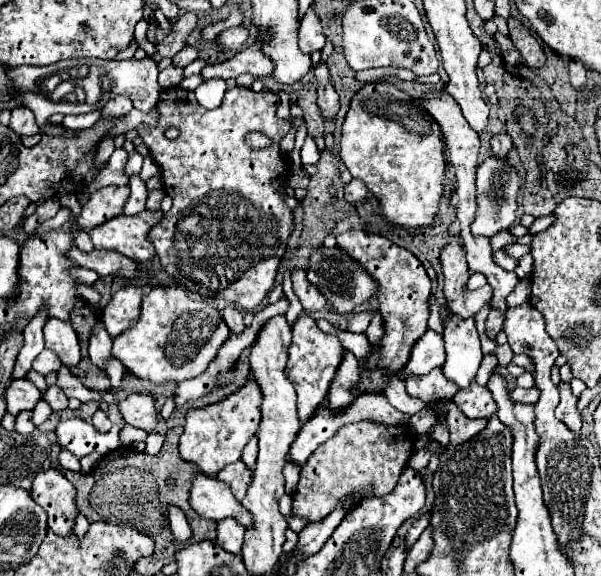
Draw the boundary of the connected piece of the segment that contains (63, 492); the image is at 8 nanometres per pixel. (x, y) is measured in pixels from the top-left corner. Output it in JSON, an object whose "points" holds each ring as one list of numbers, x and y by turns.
{"points":[[47,469,33,479,31,497,45,509,49,527,57,535,69,535,73,531,73,519,77,513,75,487,65,479,59,469]]}

